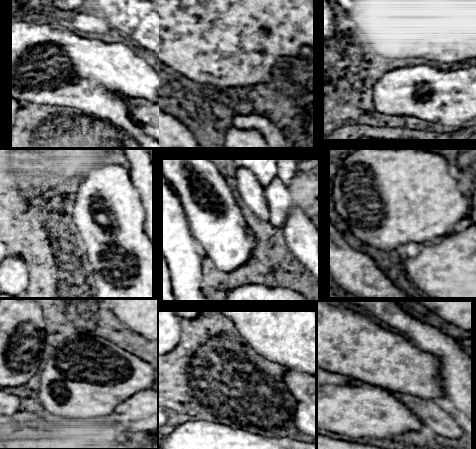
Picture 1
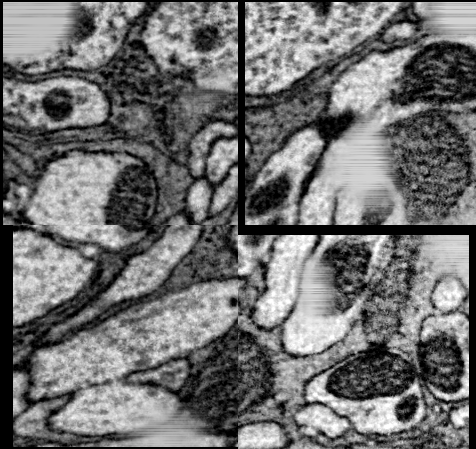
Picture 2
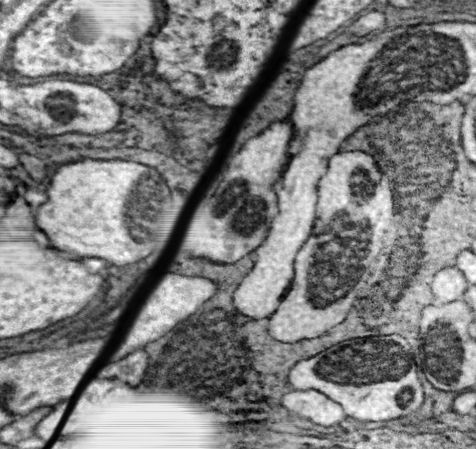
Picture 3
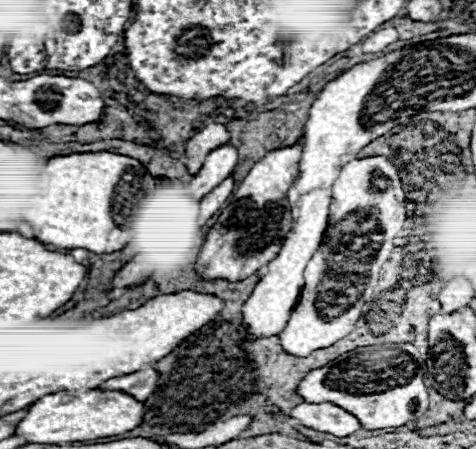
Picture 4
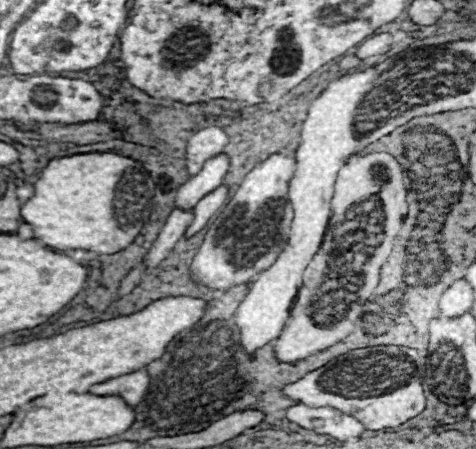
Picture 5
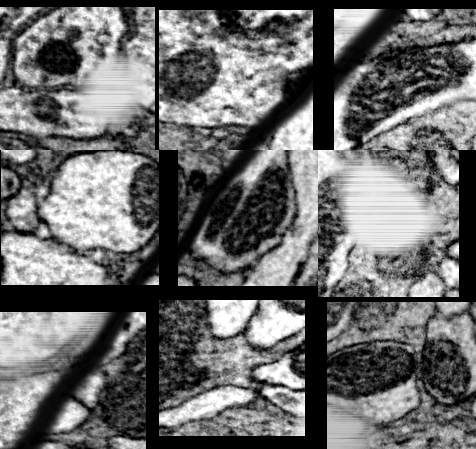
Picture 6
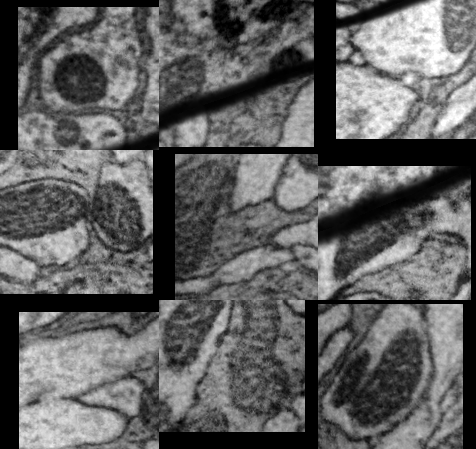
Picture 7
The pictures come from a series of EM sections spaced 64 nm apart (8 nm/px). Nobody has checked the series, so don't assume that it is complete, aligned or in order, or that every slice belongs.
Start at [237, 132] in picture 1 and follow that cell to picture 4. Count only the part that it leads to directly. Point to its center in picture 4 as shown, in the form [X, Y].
[218, 166]

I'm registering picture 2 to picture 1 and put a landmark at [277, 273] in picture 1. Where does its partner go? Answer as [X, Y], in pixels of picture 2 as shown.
[215, 261]

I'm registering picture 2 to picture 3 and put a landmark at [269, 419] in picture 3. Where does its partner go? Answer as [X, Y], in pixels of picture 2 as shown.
[278, 439]

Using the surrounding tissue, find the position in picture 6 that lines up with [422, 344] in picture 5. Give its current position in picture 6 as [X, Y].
[419, 337]

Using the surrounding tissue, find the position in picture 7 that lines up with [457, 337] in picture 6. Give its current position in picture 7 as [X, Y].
[132, 179]

